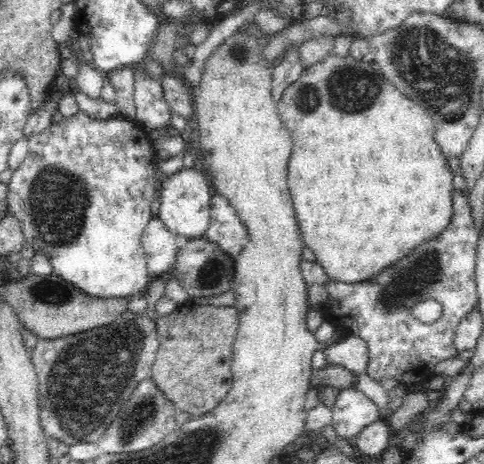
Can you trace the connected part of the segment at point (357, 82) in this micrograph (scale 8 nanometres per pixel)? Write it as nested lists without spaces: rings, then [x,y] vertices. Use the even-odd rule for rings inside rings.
[[[331,53],[322,61],[306,67],[302,75],[284,90],[284,95],[277,102],[277,112],[279,118],[284,122],[285,128],[292,134],[293,149],[287,163],[287,187],[292,194],[296,219],[299,220],[299,228],[302,231],[306,247],[312,249],[316,256],[316,262],[324,268],[324,272],[330,279],[344,283],[360,283],[366,279],[374,278],[374,275],[378,275],[382,269],[394,265],[402,257],[406,257],[420,243],[438,237],[450,225],[452,211],[454,211],[452,208],[454,165],[448,161],[447,156],[443,154],[439,144],[435,141],[436,128],[432,118],[428,116],[427,107],[416,103],[413,99],[406,99],[406,96],[400,93],[397,87],[394,87],[374,66],[355,60],[351,55],[338,56]]]

